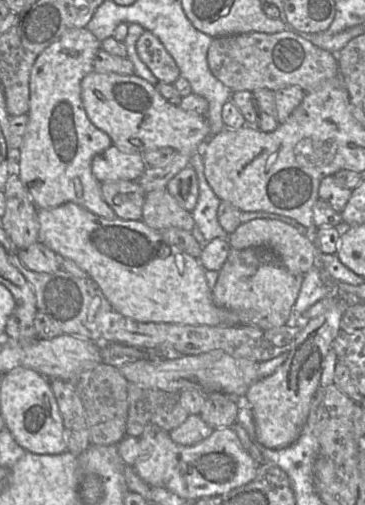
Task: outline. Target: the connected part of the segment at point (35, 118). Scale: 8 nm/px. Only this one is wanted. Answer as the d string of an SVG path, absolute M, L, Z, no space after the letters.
M86 27L71 28L45 48L32 66L29 81L28 123L19 148L18 177L38 209L74 203L102 218L116 218L114 211L102 197L102 183L93 175L91 167L93 158L111 147L112 141L88 119L81 98L81 82L93 71L94 58L99 48L100 42Z

